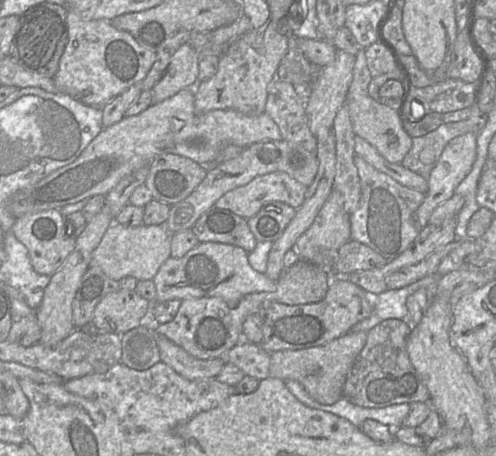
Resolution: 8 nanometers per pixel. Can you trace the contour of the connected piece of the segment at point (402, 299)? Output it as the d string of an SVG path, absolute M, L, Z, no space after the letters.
M434 274L406 287L387 290L377 296L373 296L375 297L375 313L381 319L381 323L388 319L400 319L403 321L404 315L409 313L406 306L407 298L421 288L434 283L437 284L438 279L439 275Z

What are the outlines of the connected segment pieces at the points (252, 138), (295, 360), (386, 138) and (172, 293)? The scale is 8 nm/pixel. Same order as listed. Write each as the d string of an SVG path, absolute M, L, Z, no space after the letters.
M194 88L183 89L176 95L156 104L150 105L145 111L131 117L124 117L118 123L103 128L96 138L84 149L72 163L63 166L36 184L18 191L8 202L10 214L19 218L26 213L36 213L90 199L96 195L106 196L124 177L132 174L150 163L161 154L174 154L193 160L209 167L215 164L219 151L226 145L246 148L253 143L262 141L278 141L282 136L278 125L266 113L248 116L238 111L213 110L197 115L194 109Z
M364 331L348 333L331 342L301 350L282 350L271 353L270 377L283 381L298 381L308 394L317 402L335 404L343 397L346 376L367 342Z
M368 94L361 98L352 98L351 101L346 101L346 104L348 105L354 135L366 140L389 163L402 163L411 149L413 138L403 127L403 117L400 111L377 102Z
M199 242L196 247L188 251L180 258L169 257L159 268L153 278L156 287L156 301L153 304L167 300L185 300L203 297L219 297L231 307L246 295L260 292L273 292L276 290L276 282L268 278L264 273L254 270L248 263L248 253L237 246L219 242Z

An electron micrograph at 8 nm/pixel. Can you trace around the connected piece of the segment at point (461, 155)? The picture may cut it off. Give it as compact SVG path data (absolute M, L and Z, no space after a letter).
M467 132L451 140L444 148L440 159L427 181L424 200L414 213L419 229L429 224L435 209L450 199L458 185L469 175L476 160L477 134Z

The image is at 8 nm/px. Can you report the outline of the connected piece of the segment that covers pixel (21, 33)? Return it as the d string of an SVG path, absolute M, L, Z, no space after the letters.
M49 1L37 4L19 16L10 56L25 70L54 78L68 41L67 8Z

